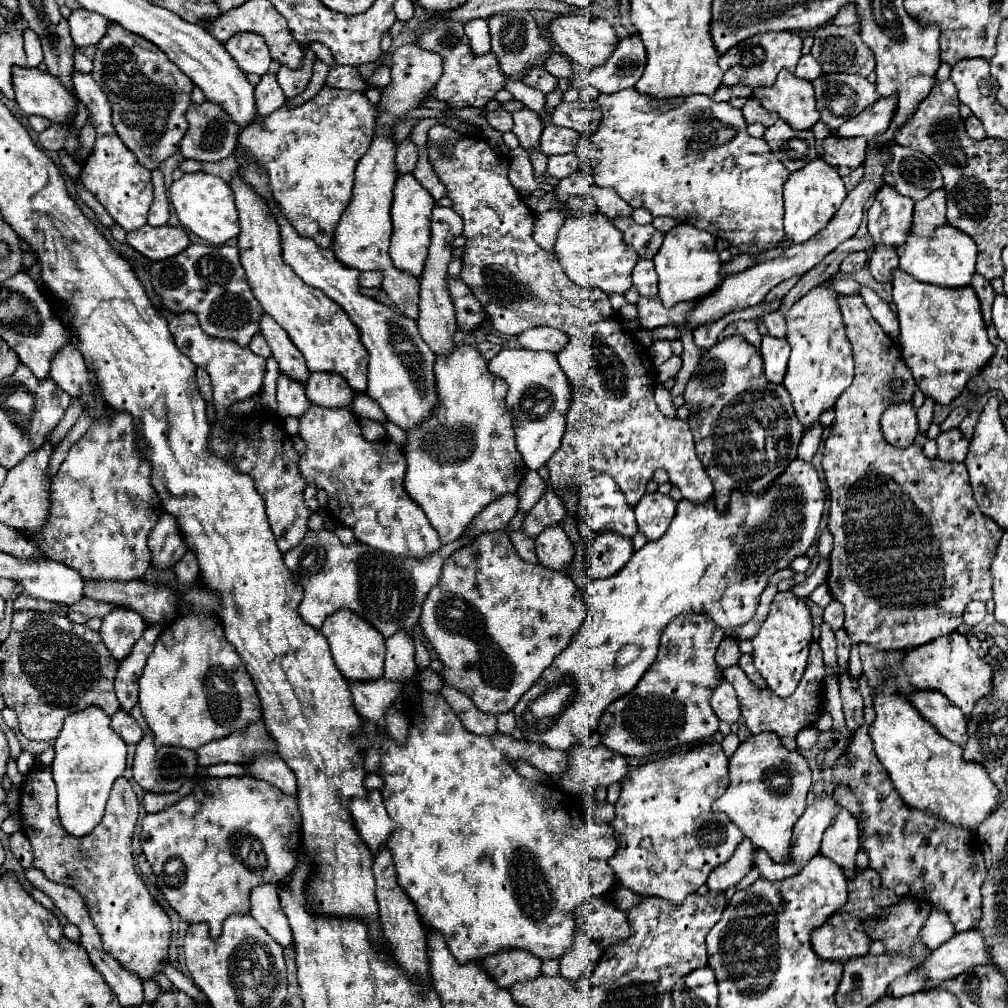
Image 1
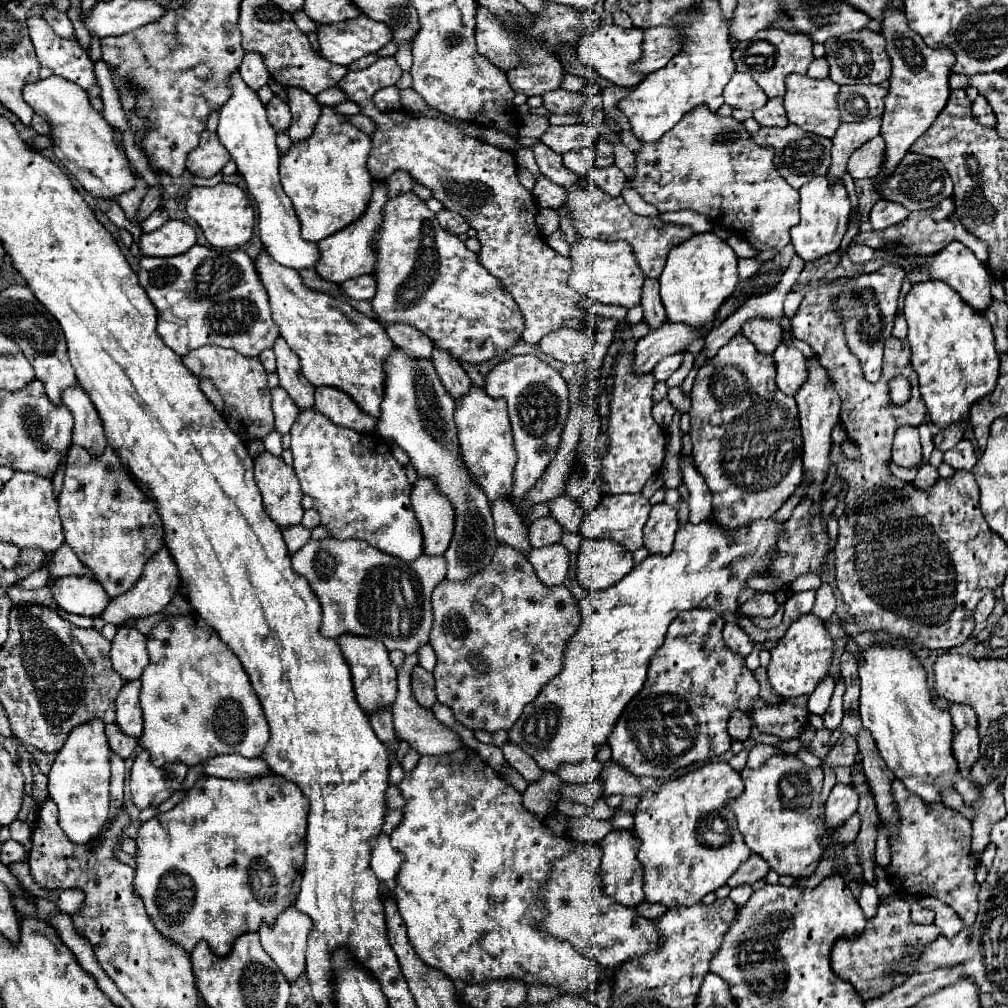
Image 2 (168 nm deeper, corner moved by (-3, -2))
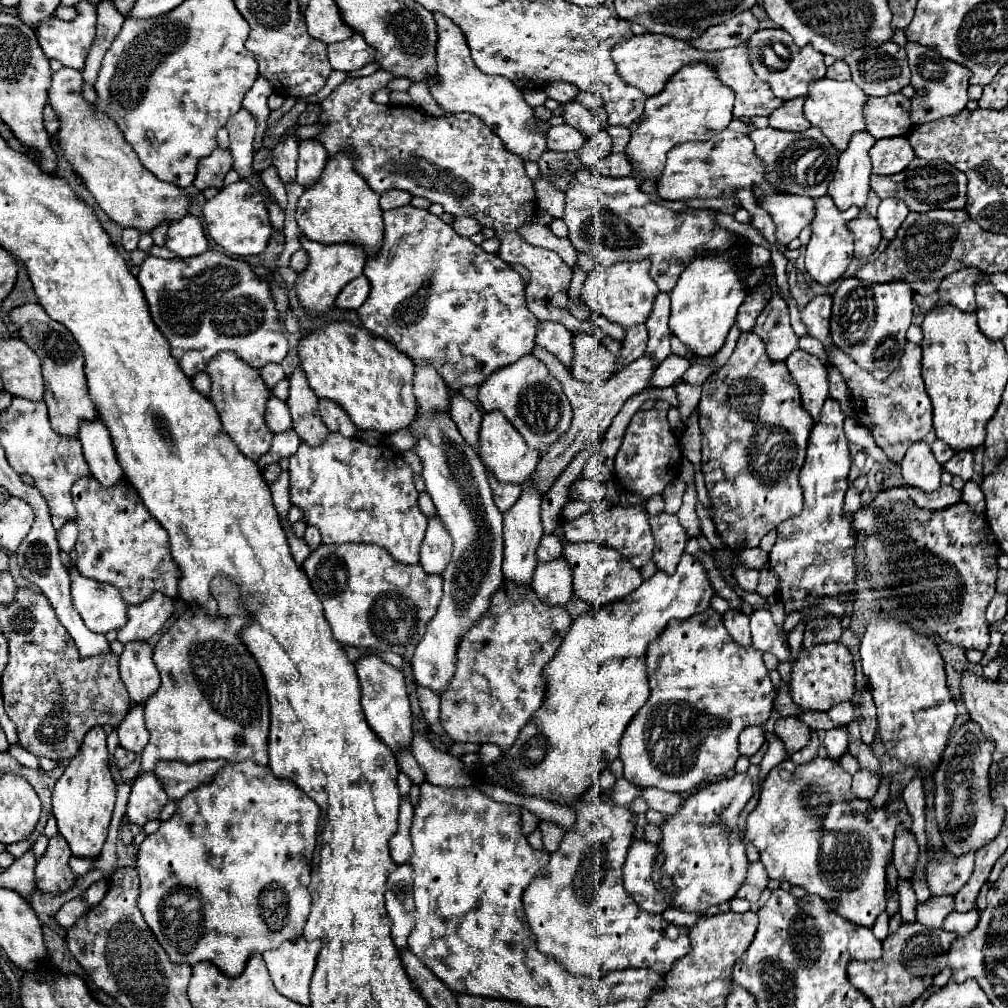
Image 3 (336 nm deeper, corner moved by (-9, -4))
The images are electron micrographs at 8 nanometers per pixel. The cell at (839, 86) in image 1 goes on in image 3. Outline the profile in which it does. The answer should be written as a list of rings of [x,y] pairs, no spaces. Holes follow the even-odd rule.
[[[888,94],[882,98],[870,98],[864,106],[868,132],[880,138],[906,136],[912,128],[910,122],[910,100],[904,94]]]

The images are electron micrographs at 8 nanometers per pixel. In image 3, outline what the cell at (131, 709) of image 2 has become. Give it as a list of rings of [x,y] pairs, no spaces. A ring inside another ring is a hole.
[[[142,704],[130,706],[130,712],[118,726],[118,738],[124,750],[136,752],[136,754],[144,750],[144,746],[148,744],[148,730],[144,726],[144,706]]]

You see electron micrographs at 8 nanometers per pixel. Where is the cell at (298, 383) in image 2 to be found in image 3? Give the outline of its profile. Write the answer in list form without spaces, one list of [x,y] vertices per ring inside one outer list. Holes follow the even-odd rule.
[[[300,368],[290,376],[288,408],[292,416],[292,428],[300,440],[308,446],[320,446],[328,436],[328,428],[320,420],[318,398],[308,386],[306,374]]]

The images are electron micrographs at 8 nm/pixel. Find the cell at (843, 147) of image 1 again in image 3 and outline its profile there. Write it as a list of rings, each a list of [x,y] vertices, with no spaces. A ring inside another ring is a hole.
[[[900,136],[876,140],[870,148],[870,158],[874,174],[898,174],[916,158],[916,154],[908,138]]]

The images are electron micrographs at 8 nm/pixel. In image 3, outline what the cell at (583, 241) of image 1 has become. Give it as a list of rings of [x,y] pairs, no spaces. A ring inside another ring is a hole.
[[[650,260],[618,262],[610,268],[596,266],[586,276],[586,282],[582,286],[582,300],[590,310],[614,324],[620,324],[626,330],[648,320],[658,294],[660,290],[650,276]]]

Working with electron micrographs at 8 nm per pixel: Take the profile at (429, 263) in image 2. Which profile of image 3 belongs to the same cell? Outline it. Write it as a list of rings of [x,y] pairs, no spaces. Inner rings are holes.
[[[410,204],[408,206],[400,206],[396,210],[384,212],[384,226],[386,226],[386,232],[384,232],[382,250],[374,258],[366,260],[366,266],[364,266],[364,276],[370,280],[372,290],[370,290],[366,302],[360,306],[358,316],[360,316],[360,322],[362,322],[362,326],[366,330],[370,330],[372,334],[376,334],[376,336],[384,338],[386,342],[394,344],[414,364],[430,364],[430,366],[434,366],[434,370],[442,376],[442,380],[446,382],[446,386],[452,388],[452,390],[462,390],[464,386],[480,386],[498,368],[504,368],[504,366],[516,362],[520,356],[532,352],[538,318],[526,308],[526,300],[524,300],[524,280],[522,280],[522,276],[518,272],[514,272],[498,254],[484,252],[470,238],[456,236],[456,232],[452,232],[452,226],[450,224],[444,224],[438,216],[430,214],[428,210],[414,208]]]

